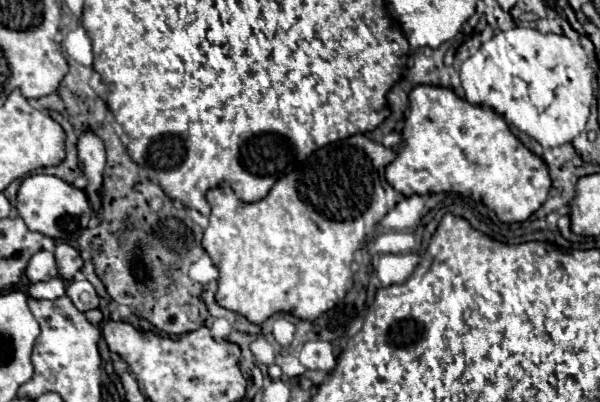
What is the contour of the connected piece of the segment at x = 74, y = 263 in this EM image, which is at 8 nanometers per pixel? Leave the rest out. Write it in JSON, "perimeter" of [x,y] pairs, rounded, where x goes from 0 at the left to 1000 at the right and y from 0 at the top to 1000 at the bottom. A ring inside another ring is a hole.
{"perimeter":[[[100,602],[93,607],[93,622],[90,622],[90,637],[93,637],[93,652],[97,652],[97,667],[100,667],[100,682],[107,697],[120,697],[123,682],[137,667],[140,647],[133,637],[133,627],[110,607],[110,602]]]}

